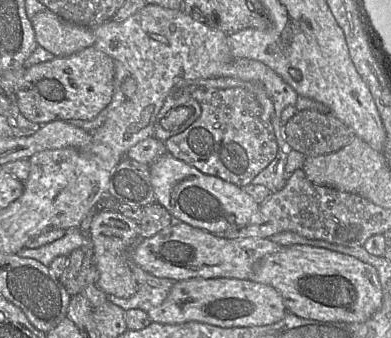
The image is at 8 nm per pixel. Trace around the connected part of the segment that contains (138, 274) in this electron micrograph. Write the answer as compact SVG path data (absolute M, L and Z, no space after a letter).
M130 258L129 267L138 283L137 292L129 298L107 295L107 300L121 307L124 311L141 309L148 312L150 309L161 305L167 298L175 281L168 278L159 278L144 271Z

